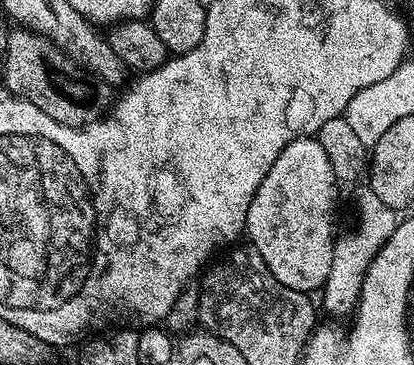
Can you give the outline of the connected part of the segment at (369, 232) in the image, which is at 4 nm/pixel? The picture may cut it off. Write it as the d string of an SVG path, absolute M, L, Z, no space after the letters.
M369 187L363 188L364 191L358 197L358 207L360 215L359 224L350 233L342 236L335 242L332 257L332 266L329 269L328 277L322 286L324 293L325 309L330 313L351 312L361 300L363 281L366 280L367 269L370 268L372 261L385 246L388 237L392 235L398 224L398 215Z

